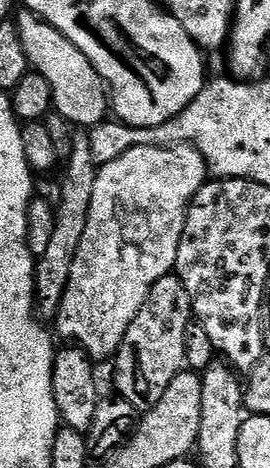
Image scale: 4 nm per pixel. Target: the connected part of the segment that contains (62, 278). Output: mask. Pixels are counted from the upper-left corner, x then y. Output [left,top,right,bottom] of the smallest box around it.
[34,134,99,320]

